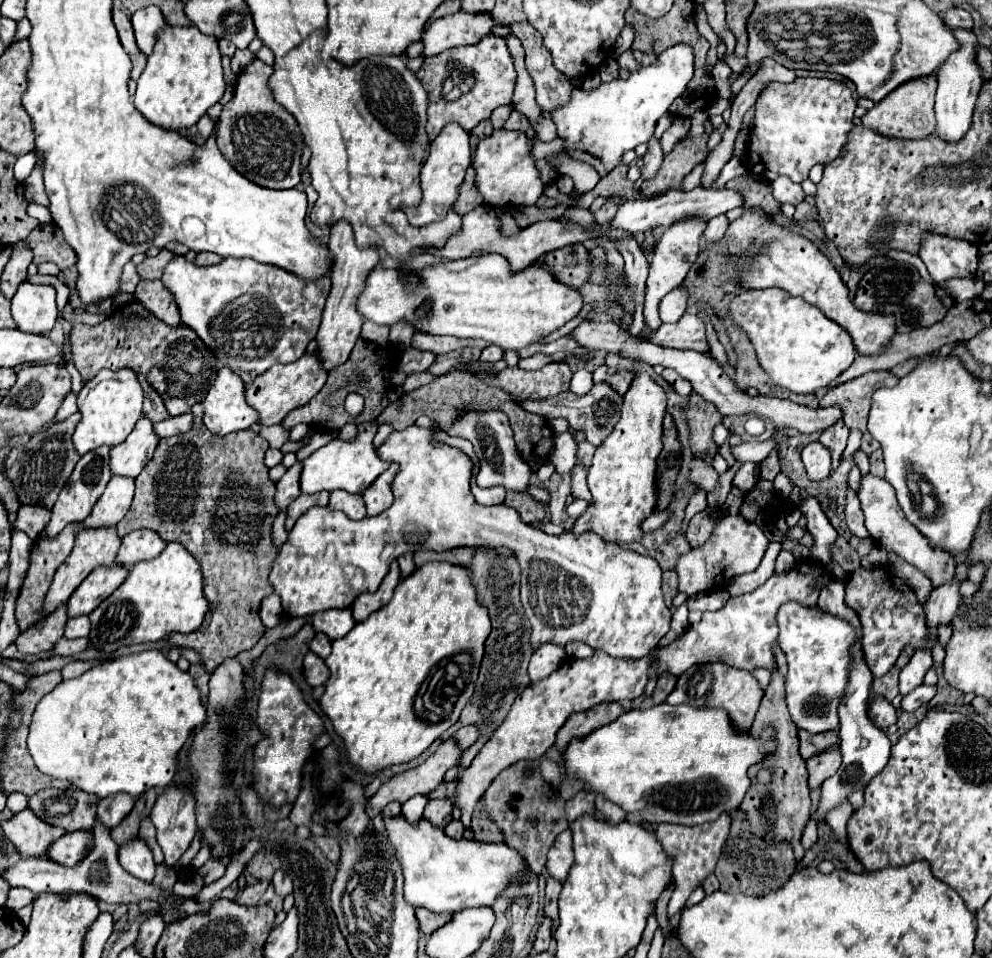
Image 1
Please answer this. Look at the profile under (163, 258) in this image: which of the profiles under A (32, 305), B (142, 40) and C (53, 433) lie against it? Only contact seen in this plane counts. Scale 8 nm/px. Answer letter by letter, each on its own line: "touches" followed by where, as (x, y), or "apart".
A: apart
B: apart
C: apart

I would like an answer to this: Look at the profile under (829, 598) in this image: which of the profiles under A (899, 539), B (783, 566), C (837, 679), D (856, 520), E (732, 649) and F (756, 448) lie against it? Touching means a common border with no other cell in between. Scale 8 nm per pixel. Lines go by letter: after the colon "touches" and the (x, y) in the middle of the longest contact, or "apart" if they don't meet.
A: apart
B: apart
C: touches (839, 617)
D: apart
E: touches (819, 589)
F: apart

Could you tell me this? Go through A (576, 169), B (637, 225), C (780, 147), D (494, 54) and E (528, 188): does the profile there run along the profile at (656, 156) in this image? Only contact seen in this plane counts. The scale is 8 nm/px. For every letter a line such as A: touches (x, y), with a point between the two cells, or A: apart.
A: apart
B: apart
C: apart
D: apart
E: apart

